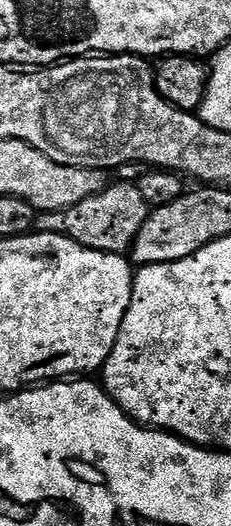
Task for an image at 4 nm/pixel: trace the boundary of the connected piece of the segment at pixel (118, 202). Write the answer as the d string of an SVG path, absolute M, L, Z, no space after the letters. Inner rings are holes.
M119 181L116 184L110 184L101 193L85 198L65 210L38 212L34 230L37 233L55 232L65 235L87 248L101 252L126 254L150 215L151 208L141 195L138 184L131 181Z

